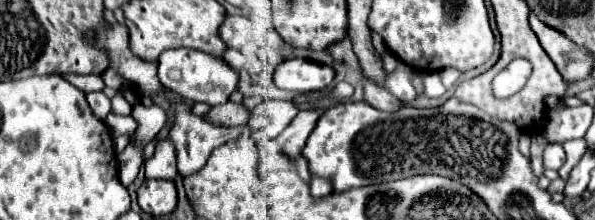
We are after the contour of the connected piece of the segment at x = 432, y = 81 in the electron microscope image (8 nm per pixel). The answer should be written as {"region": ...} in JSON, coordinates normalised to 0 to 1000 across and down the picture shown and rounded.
{"region":[[[734,327],[711,336],[711,382],[714,382],[714,436],[721,436],[721,445],[738,445],[748,427],[748,391]]]}

